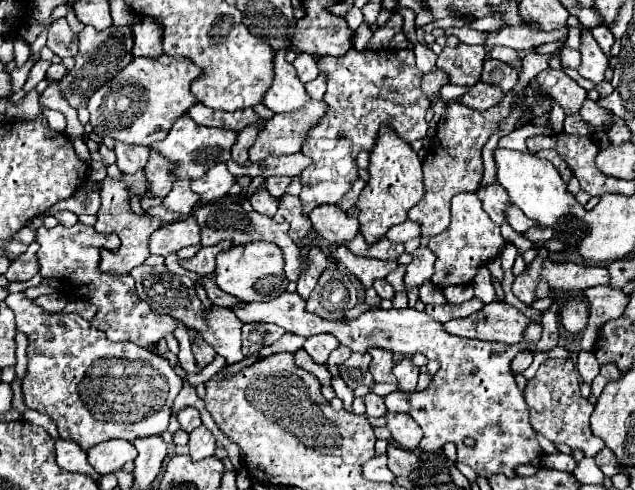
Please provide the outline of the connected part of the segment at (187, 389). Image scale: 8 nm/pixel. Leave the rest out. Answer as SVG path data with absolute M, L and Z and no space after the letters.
M184 382L184 388L180 390L180 394L178 394L176 400L174 400L174 406L172 406L174 414L178 414L178 410L184 408L184 406L194 406L194 408L198 408L198 410L206 408L206 406L204 406L204 400L200 400L200 398L196 396L196 390L192 390L192 386L190 386L188 382Z

